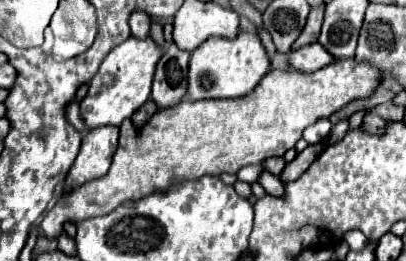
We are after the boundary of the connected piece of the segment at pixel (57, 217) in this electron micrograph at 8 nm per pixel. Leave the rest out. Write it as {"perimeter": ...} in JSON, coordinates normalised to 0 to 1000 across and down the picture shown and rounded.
{"perimeter":[[[835,226],[835,234],[820,234],[820,241],[800,249],[800,257],[791,257],[791,264],[776,272],[776,280],[663,272],[663,280],[653,287],[653,303],[643,303],[643,318],[633,318],[633,333],[628,333],[613,364],[599,364],[599,372],[584,372],[584,379],[505,379],[505,387],[461,387],[461,379],[456,379],[456,387],[446,387],[441,402],[431,402],[431,410],[421,410],[421,418],[397,418],[397,425],[387,425],[387,433],[367,456],[367,471],[347,494],[347,510],[333,510],[333,487],[328,487],[323,456],[308,456],[308,464],[298,471],[298,548],[293,548],[293,571],[288,571],[288,586],[283,586],[283,602],[278,602],[278,625],[273,625],[273,648],[264,655],[264,670],[259,670],[259,678],[244,678],[244,686],[234,686],[234,693],[219,693],[219,701],[209,701],[209,709],[180,724],[175,739],[155,747],[155,755],[111,816],[111,839],[106,839],[106,854],[101,854],[101,862],[106,862],[106,885],[111,885],[111,900],[121,900],[121,908],[145,908],[145,893],[155,885],[155,854],[160,854],[160,847],[204,847],[204,839],[219,839],[219,831],[239,831],[239,824],[273,816],[283,793],[303,785],[308,770],[337,770],[337,762],[347,762],[347,755],[357,755],[357,747],[372,747],[377,732],[406,732],[406,724],[416,724],[416,709],[421,709],[426,693],[436,701],[436,693],[456,693],[456,686],[490,686],[490,678],[500,678],[500,670],[584,663],[594,640],[618,632],[618,625],[643,625],[643,617],[658,609],[658,602],[697,602],[702,579],[722,571],[727,548],[741,533],[741,510],[746,510],[751,487],[781,471],[786,456],[810,456],[820,433],[830,433],[835,418],[845,418],[845,410],[850,410],[855,395],[865,395],[865,387],[914,372],[919,349],[929,341],[929,326],[938,318],[938,303],[943,303],[938,272],[933,272],[929,257],[899,241],[899,234]]]}

